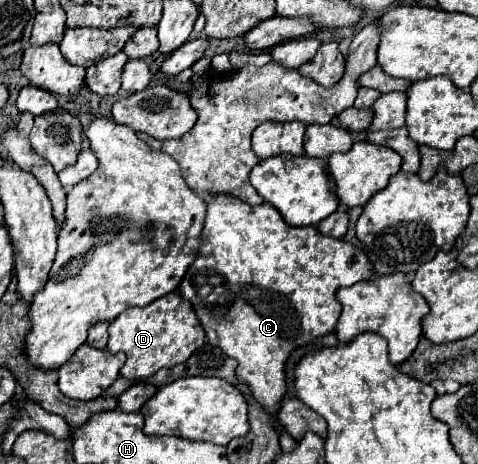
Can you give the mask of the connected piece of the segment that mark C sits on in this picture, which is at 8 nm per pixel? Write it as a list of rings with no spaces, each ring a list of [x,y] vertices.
[[[212,193],[210,195],[210,201],[206,205],[206,221],[204,221],[204,229],[202,229],[202,237],[200,237],[200,249],[198,249],[198,255],[194,259],[194,263],[188,267],[178,291],[180,295],[190,301],[196,309],[196,315],[206,331],[206,339],[210,345],[214,347],[220,347],[228,357],[236,359],[238,361],[238,367],[236,367],[236,375],[248,383],[252,395],[264,405],[264,409],[272,415],[274,423],[276,423],[276,429],[280,429],[280,423],[276,421],[276,411],[278,411],[278,405],[284,397],[284,391],[286,391],[286,385],[284,385],[284,363],[286,363],[286,357],[290,355],[292,349],[320,337],[320,335],[326,335],[330,331],[334,331],[336,327],[336,321],[338,321],[338,315],[340,315],[340,303],[336,301],[336,289],[338,287],[344,287],[344,285],[352,285],[356,281],[362,281],[362,279],[372,279],[372,267],[370,267],[370,261],[368,257],[364,255],[362,249],[354,247],[352,243],[348,241],[342,241],[342,239],[334,239],[334,237],[328,237],[328,235],[322,235],[316,227],[308,225],[308,227],[290,227],[288,223],[284,223],[282,215],[278,213],[276,207],[272,207],[270,203],[262,203],[262,205],[248,205],[246,201],[234,197],[234,195],[224,195],[224,193]]]

